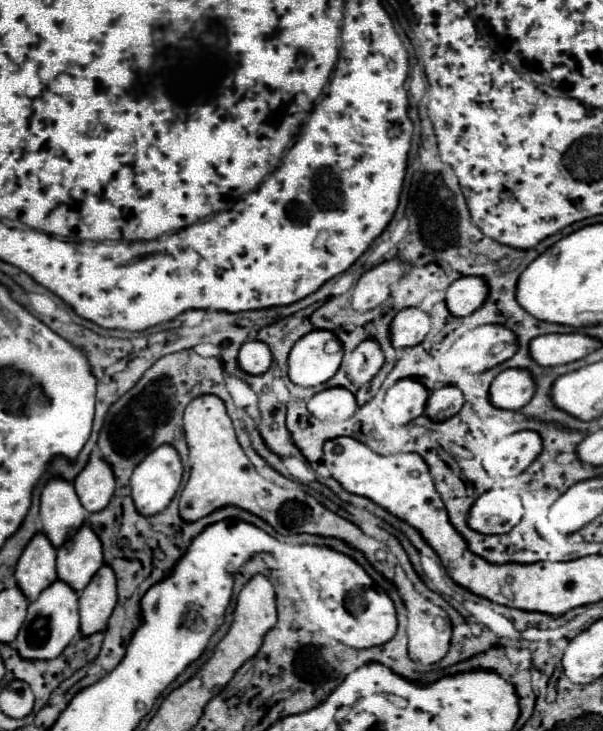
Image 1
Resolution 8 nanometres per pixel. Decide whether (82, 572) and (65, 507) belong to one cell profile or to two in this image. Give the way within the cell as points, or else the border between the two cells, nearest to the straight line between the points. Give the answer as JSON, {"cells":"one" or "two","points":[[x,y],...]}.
{"cells":"two","points":[[56,549],[62,546],[70,537],[73,537],[77,530],[87,522]]}

